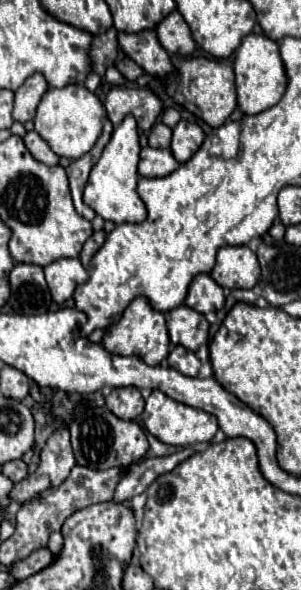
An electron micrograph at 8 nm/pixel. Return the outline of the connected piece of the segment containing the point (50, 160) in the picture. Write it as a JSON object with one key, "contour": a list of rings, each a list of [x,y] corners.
{"contour":[[[29,131],[29,133],[23,137],[23,141],[25,141],[27,149],[31,151],[31,155],[33,155],[37,161],[41,161],[41,163],[45,163],[45,165],[49,165],[49,167],[59,163],[59,155],[55,155],[55,153],[51,151],[51,147],[49,147],[35,131]]]}

